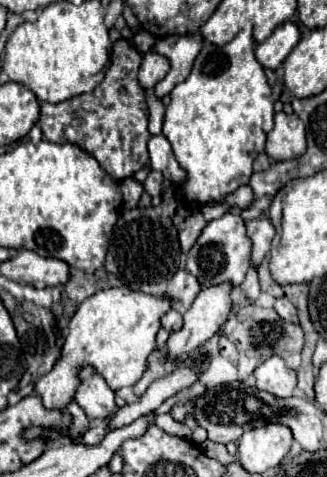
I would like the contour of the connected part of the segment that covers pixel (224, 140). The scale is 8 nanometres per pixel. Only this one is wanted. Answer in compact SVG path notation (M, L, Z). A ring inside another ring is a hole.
M243 27L237 37L227 45L213 45L205 43L201 53L197 55L189 77L175 85L169 93L171 103L165 111L163 121L163 135L173 147L175 159L187 171L187 181L181 185L183 199L193 205L201 207L207 201L221 201L225 195L233 193L237 187L247 185L253 173L253 161L259 153L265 151L265 137L273 129L273 99L271 87L267 83L265 71L255 57L255 41L253 41L253 27Z

